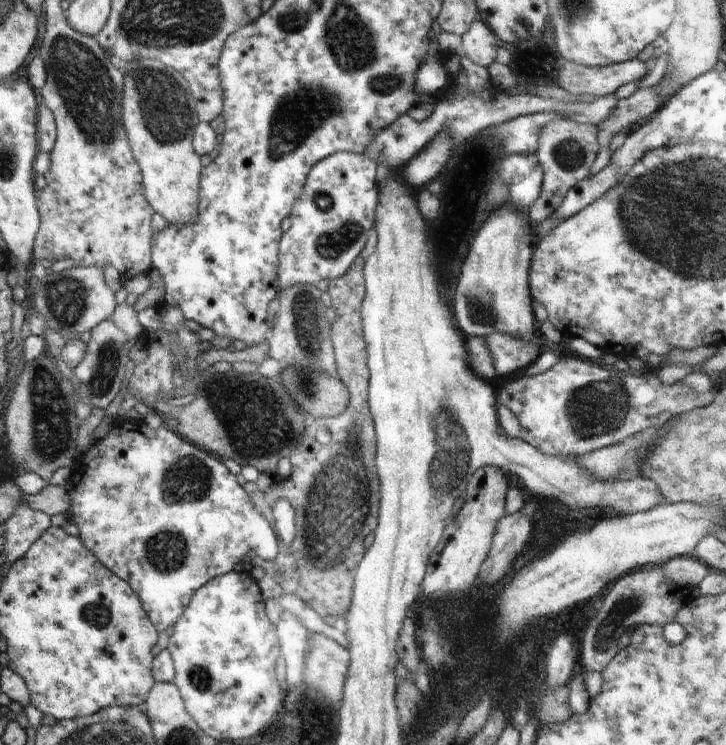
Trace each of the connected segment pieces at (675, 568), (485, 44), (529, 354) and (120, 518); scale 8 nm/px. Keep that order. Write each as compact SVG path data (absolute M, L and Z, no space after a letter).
M694 556L673 558L665 562L661 569L667 581L686 588L698 586L699 582L710 572L710 568Z
M476 18L472 21L470 28L460 34L465 56L472 59L472 62L487 68L496 61L501 42L486 23Z
M536 332L536 339L525 341L522 337L494 333L484 337L493 358L497 374L515 377L528 366L534 364L538 355L538 344L541 334Z
M144 419L135 422L117 420L109 428L106 436L97 439L87 452L76 457L72 467L72 478L69 485L69 495L71 496L69 519L78 526L80 533L78 538L96 558L100 559L104 566L107 566L118 578L126 581L132 587L158 632L175 624L182 611L188 606L192 595L201 586L210 582L214 577L234 571L237 563L242 561L242 558L246 558L246 554L250 550L256 551L256 558L266 560L272 560L278 554L278 543L276 535L272 531L273 528L264 517L256 512L248 493L236 481L235 475L230 473L216 456L193 445L165 424L158 429L151 429Z

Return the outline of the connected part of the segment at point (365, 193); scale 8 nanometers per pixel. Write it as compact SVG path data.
M342 151L339 153L331 154L322 160L319 160L307 174L304 186L300 191L299 197L295 200L293 204L292 212L289 214L291 220L291 226L289 230L282 233L279 242L279 288L283 291L288 287L294 286L295 284L318 284L318 282L328 282L329 280L334 280L340 278L343 274L348 272L348 269L352 266L352 263L356 260L356 257L362 252L365 247L366 241L369 237L370 229L375 225L375 208L379 201L378 196L378 186L376 183L376 166L377 162L374 158L365 155L364 153L349 153Z

